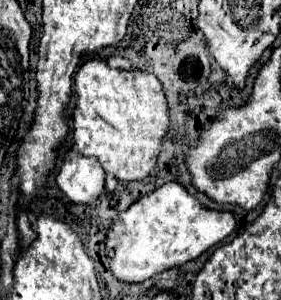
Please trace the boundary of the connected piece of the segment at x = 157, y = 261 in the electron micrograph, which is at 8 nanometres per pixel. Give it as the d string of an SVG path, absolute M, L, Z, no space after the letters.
M169 181L163 187L147 193L121 213L107 233L107 257L113 275L125 283L141 283L165 269L185 265L197 259L203 251L221 243L235 231L231 211L207 209L179 181Z

